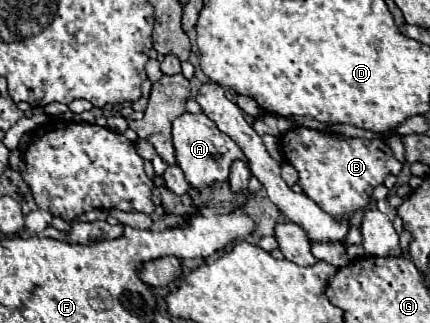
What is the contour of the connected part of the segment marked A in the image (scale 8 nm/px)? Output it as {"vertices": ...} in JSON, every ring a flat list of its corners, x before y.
{"vertices":[[183,113,181,117,177,117,173,121,173,145,175,145,177,165,185,173,187,183,195,189,211,187,215,183,227,183,233,161,237,159,247,161,239,145,229,135,221,133,217,125,205,113,199,113,199,115]]}

